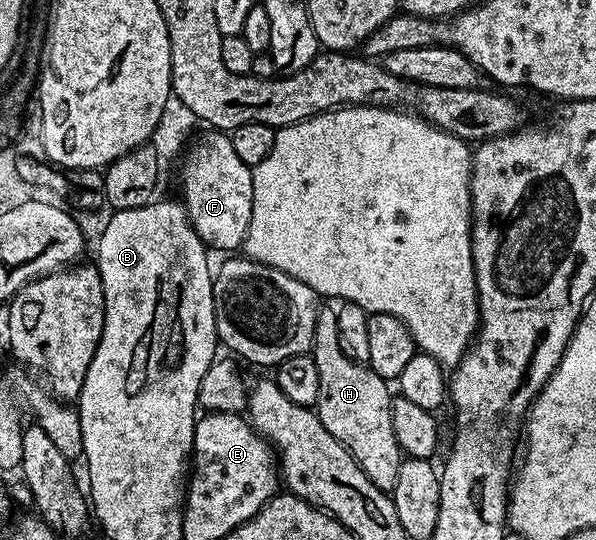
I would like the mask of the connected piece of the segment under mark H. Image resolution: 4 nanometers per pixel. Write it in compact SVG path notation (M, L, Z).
M321 306L320 315L316 319L316 332L312 342L311 357L314 365L318 365L318 397L314 404L316 416L322 421L329 433L358 461L358 465L378 485L378 489L389 493L394 489L398 481L398 469L402 462L402 452L398 445L398 437L394 433L394 421L392 420L392 401L394 391L390 388L389 380L378 377L371 367L363 363L355 363L338 345L338 329L336 328L336 311Z

